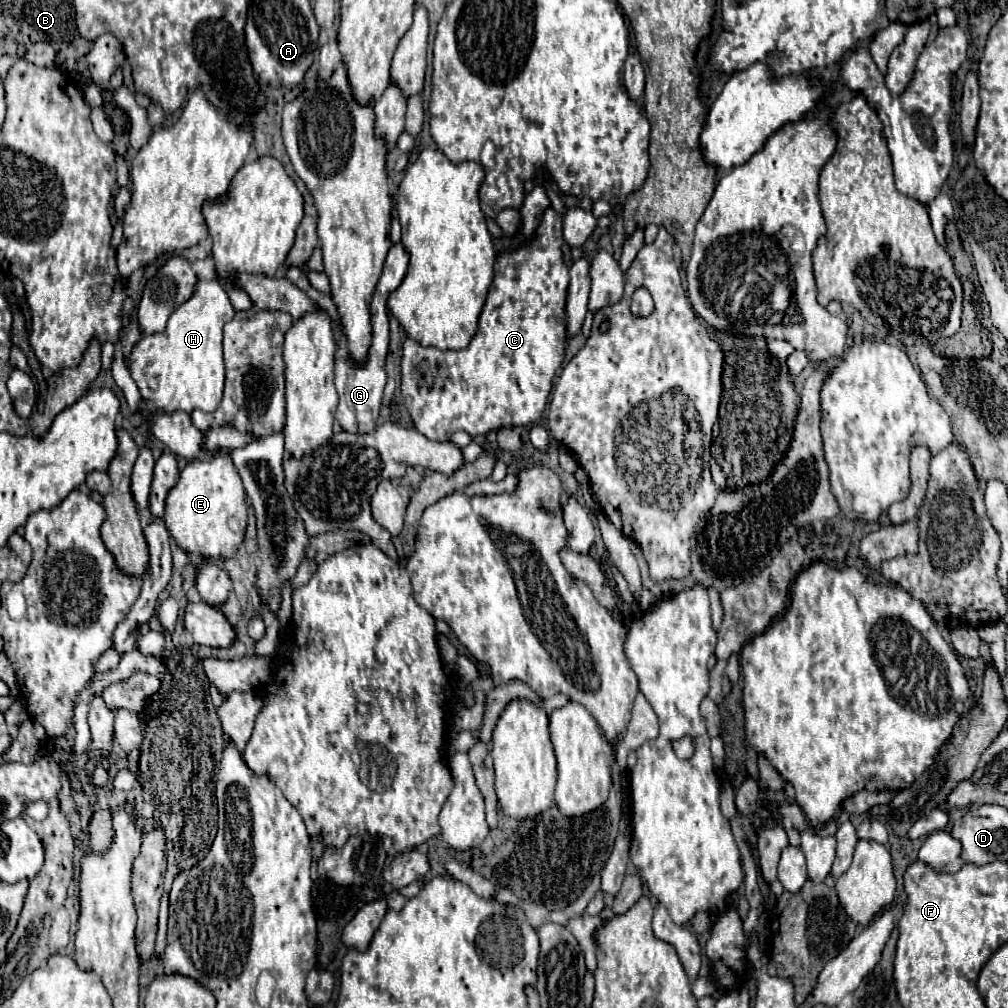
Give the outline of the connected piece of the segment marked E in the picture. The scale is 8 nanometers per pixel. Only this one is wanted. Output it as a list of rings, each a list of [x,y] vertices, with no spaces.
[[[223,449],[213,451],[211,461],[191,461],[167,495],[165,525],[177,545],[193,555],[217,561],[237,551],[247,529],[247,501],[237,467]]]

